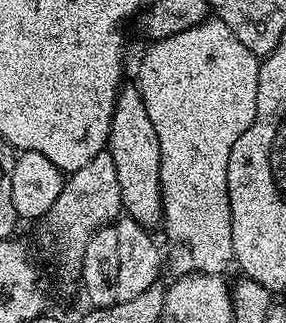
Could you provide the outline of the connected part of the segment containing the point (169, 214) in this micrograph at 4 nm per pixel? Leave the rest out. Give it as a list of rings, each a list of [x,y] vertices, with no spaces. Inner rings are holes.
[[[206,19],[195,27],[185,31],[179,31],[179,35],[171,35],[162,41],[152,42],[148,46],[150,49],[141,57],[141,81],[139,88],[141,98],[147,107],[147,115],[151,115],[151,123],[155,127],[155,135],[159,135],[159,155],[161,156],[161,166],[159,167],[159,179],[161,180],[161,219],[165,237],[169,240],[169,253],[167,249],[167,265],[174,269],[174,274],[212,273],[224,274],[224,269],[228,265],[234,264],[233,244],[231,243],[231,203],[229,202],[229,192],[227,191],[227,159],[231,155],[231,147],[235,147],[235,139],[251,127],[251,123],[257,114],[257,92],[259,91],[259,71],[261,70],[259,58],[227,27],[227,23],[216,19]]]

